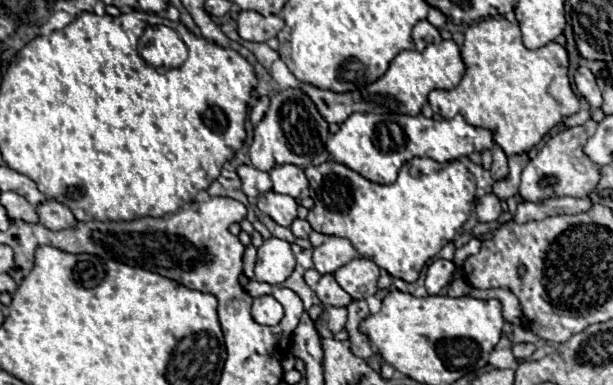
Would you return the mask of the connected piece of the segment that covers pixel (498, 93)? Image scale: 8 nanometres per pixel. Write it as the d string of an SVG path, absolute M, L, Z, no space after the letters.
M486 18L466 30L460 56L464 62L460 84L450 90L432 90L428 104L442 118L462 114L468 124L492 130L496 144L508 156L528 152L564 116L578 112L580 102L568 80L568 52L558 42L528 50L520 40L518 24Z

